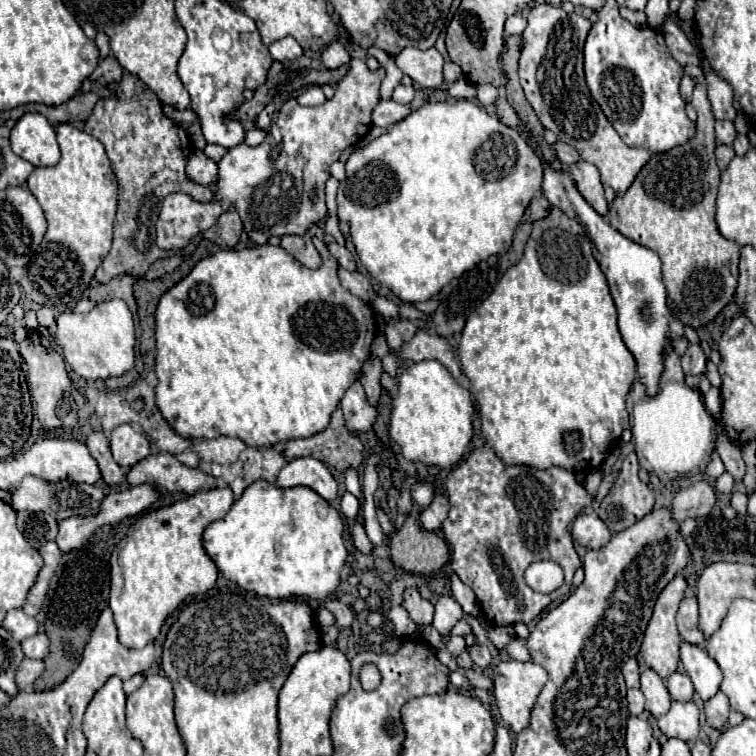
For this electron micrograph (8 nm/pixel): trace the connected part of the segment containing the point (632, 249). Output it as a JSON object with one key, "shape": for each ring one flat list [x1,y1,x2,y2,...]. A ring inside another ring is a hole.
{"shape":[[542,162,544,166,544,184,542,184,542,194,558,206,568,218,576,220,580,226,584,226,590,234,590,240,594,242,594,254,598,256,598,264,608,280,610,294,614,298,614,304,618,308,618,328,624,338,624,344,632,352,638,364,638,376,640,382,646,384,646,392,652,394,656,390,656,382,664,370,664,358,672,350,670,346,670,332,668,332,668,322,670,322,670,310,666,306,666,288,662,282,662,272,660,272,660,258,656,252,652,252,646,246,640,246,626,236,622,236,618,230,614,230,604,216,600,216,578,192,576,184,564,170,552,170,548,162]]}

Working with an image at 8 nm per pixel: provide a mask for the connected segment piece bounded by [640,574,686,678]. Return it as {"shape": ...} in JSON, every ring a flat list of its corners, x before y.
{"shape":[[678,574,658,596,656,600,656,606,654,606,654,614,648,622,648,628,644,632,644,640,642,640,642,646,640,646,640,652,644,656,644,662,656,670,662,678,670,676,676,668,678,668,678,646,682,642,680,634,678,634,678,628,676,628,676,612,678,612,678,606,680,602,684,600,684,592,686,592,686,580,682,574]]}

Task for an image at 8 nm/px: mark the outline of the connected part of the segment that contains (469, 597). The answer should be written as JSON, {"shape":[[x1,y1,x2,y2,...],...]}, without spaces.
{"shape":[[456,574,450,578,450,582,452,582,452,596,454,596,456,602,462,606,462,610,466,612,466,614,478,616,478,604,476,604,474,592,472,592,466,584,462,584,462,580,460,580]]}

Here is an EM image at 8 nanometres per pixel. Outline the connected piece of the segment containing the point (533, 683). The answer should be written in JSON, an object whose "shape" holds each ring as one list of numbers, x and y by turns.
{"shape":[[506,660,496,666,496,676,494,676,494,696,496,696,496,706,502,716,502,720,518,734,524,730,530,722,536,698,540,690,544,688,548,680,548,672,536,664,536,662,518,662,518,660]]}

